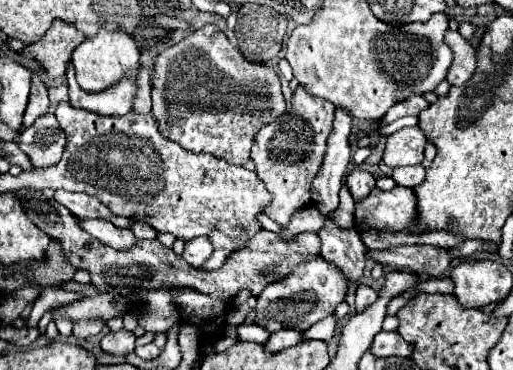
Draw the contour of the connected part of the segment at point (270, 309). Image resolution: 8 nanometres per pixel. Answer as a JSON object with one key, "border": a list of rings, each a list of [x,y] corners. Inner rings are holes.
{"border":[[[323,256],[311,258],[307,262],[299,262],[299,266],[281,278],[279,282],[271,282],[263,294],[259,294],[257,302],[257,324],[265,326],[269,332],[277,332],[281,328],[307,330],[315,322],[331,316],[339,302],[347,298],[343,294],[347,290],[347,282],[343,282],[343,274],[331,266],[331,262],[323,262]]]}

